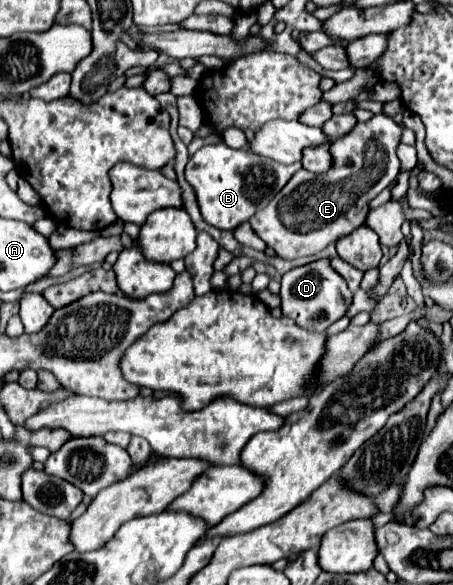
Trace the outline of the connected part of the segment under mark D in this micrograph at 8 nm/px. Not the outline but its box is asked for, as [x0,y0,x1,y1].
[282,258,352,332]

